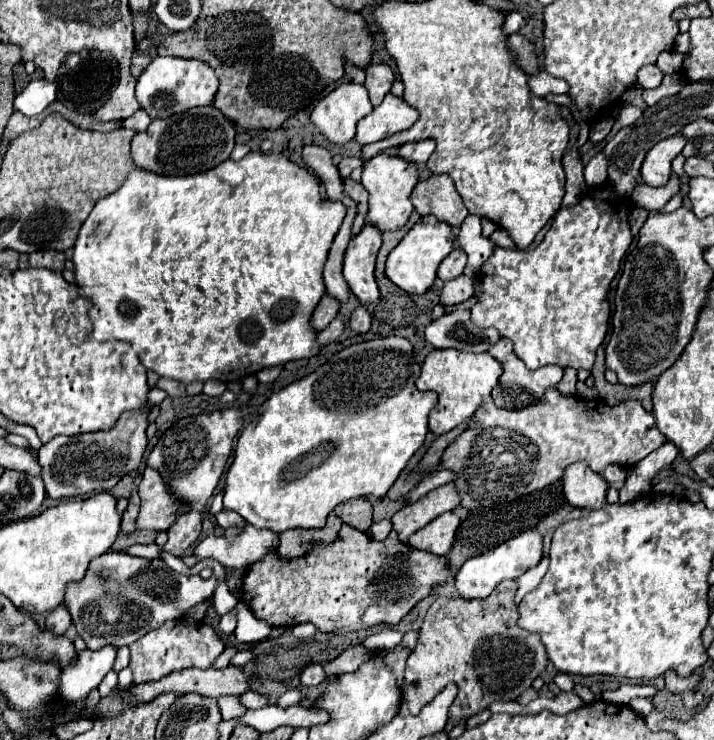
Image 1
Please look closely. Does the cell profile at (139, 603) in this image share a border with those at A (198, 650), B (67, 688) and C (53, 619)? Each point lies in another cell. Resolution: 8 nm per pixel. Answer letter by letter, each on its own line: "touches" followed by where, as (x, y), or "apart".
A: touches (154, 629)
B: touches (102, 646)
C: touches (68, 612)

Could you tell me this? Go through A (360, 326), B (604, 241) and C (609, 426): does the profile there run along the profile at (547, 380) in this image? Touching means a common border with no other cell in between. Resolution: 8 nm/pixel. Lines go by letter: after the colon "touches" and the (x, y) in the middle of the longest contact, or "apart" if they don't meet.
A: apart
B: touches (524, 362)
C: touches (523, 407)

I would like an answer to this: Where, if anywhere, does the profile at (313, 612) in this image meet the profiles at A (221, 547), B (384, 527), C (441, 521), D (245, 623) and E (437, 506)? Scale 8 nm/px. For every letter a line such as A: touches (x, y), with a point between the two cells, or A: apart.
A: touches (262, 557)
B: touches (379, 539)
C: touches (426, 551)
D: touches (254, 614)
E: touches (398, 536)

